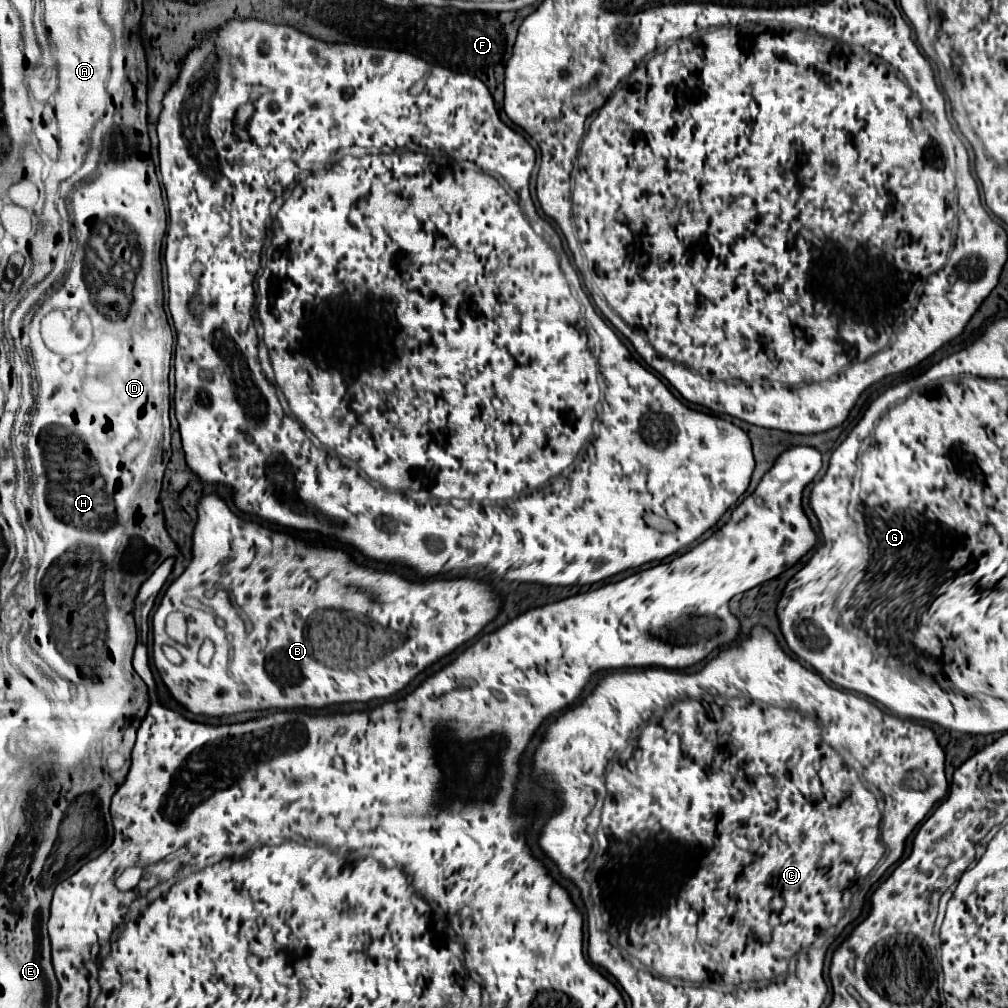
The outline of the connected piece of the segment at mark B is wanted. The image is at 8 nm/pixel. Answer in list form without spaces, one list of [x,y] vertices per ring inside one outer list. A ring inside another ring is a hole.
[[[212,494],[198,504],[190,568],[169,586],[153,615],[153,660],[172,696],[194,714],[226,716],[260,708],[322,708],[340,702],[368,702],[400,692],[420,670],[472,640],[496,616],[498,608],[500,600],[484,582],[470,578],[412,582],[394,572],[358,566],[338,546],[324,546],[322,542],[306,544],[272,532],[268,526],[260,526],[232,512],[224,500]],[[194,586],[210,586],[226,592],[252,622],[250,636],[254,638],[252,654],[256,658],[256,670],[254,678],[242,678],[244,682],[236,684],[236,688],[242,688],[240,692],[220,692],[210,680],[188,680],[188,666],[172,664],[162,652],[162,644],[172,644],[164,632],[164,618],[168,612],[180,610],[182,598],[194,597]]]

